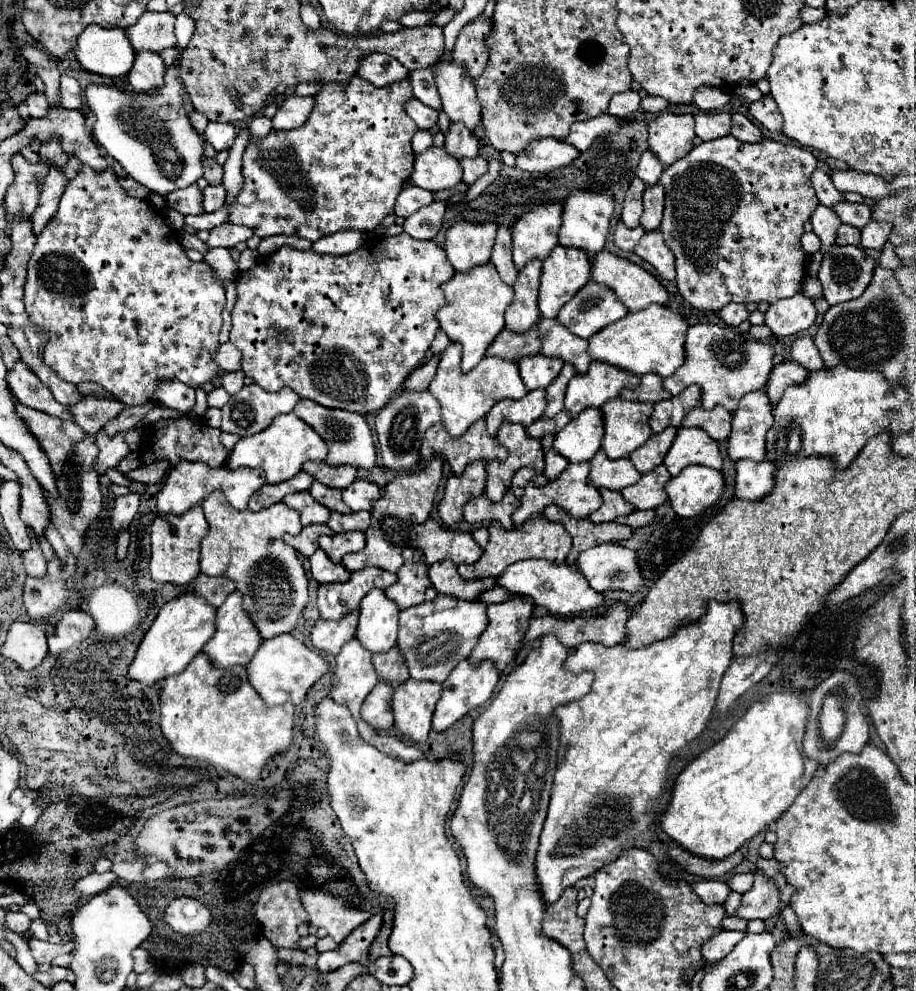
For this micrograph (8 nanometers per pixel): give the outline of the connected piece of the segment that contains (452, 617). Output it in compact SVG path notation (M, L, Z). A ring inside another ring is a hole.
M437 595L429 603L409 607L399 613L399 639L397 649L403 653L409 667L409 675L415 681L443 683L449 671L477 645L481 633L487 627L485 603L465 603L461 599L449 599Z

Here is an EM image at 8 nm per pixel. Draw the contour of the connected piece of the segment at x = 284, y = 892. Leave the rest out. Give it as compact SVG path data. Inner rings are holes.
M281 881L263 889L255 905L255 919L261 923L263 935L275 947L297 949L301 939L297 927L309 923L299 899L299 887L293 881Z

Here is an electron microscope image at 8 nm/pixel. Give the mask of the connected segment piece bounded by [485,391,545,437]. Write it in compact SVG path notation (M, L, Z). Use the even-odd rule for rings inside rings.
M529 391L519 401L511 401L511 399L499 401L485 417L487 433L489 437L495 437L503 421L521 423L529 427L533 421L537 421L543 415L543 409L545 409L545 391Z

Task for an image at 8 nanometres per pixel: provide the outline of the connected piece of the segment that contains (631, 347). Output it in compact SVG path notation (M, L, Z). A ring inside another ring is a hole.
M649 305L639 313L627 313L623 319L611 323L609 327L597 331L589 337L589 357L593 361L609 363L633 375L655 373L659 377L669 377L677 367L683 365L685 357L685 331L687 323L665 305Z

